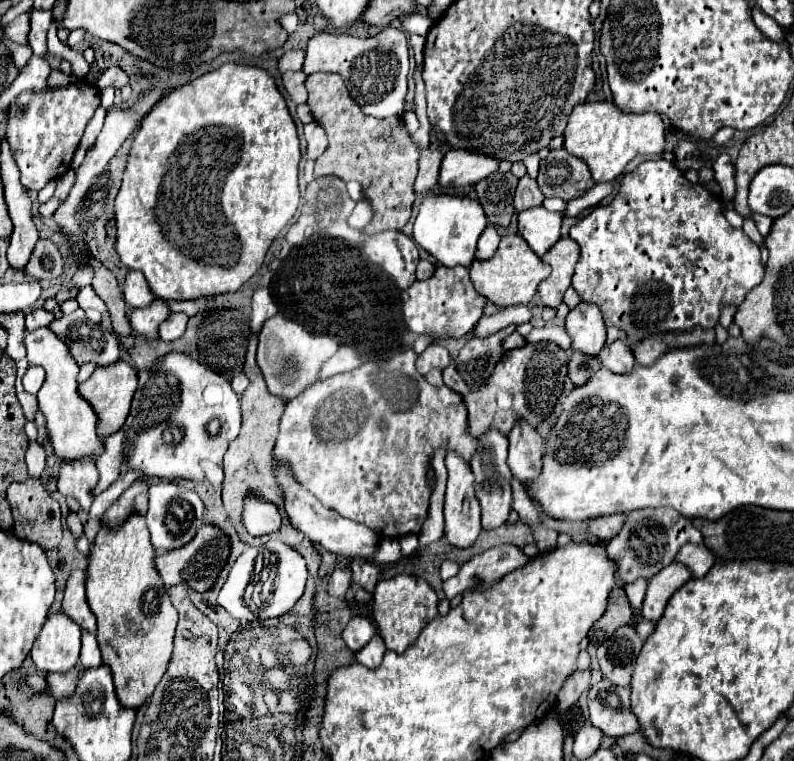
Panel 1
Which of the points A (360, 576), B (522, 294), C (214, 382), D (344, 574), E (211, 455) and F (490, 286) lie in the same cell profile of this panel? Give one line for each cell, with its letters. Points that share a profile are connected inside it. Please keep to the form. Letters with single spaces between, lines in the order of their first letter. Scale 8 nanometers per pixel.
A
B F
C E
D

